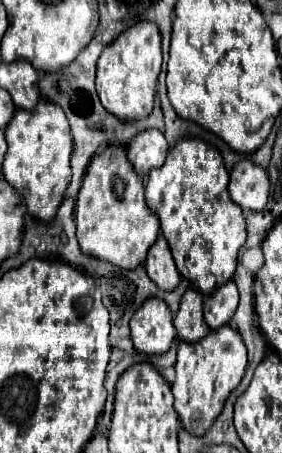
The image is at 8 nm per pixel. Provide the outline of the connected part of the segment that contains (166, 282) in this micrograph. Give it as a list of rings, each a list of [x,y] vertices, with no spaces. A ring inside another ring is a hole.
[[[159,234],[157,242],[151,246],[145,260],[145,270],[149,272],[149,278],[163,290],[175,290],[175,286],[179,284],[181,276],[163,234]]]

